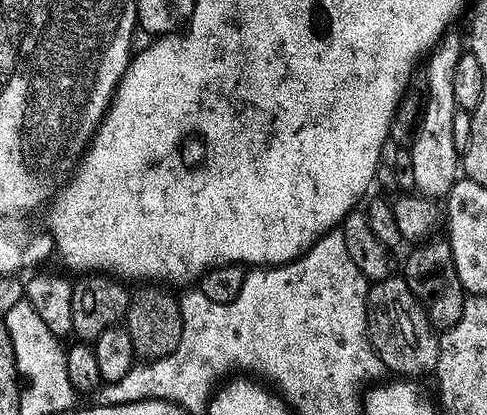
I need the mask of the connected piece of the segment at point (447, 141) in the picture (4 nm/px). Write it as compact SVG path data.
M441 40L427 57L428 84L426 83L424 117L416 131L416 140L410 146L415 191L429 198L447 197L462 172L462 156L454 146L454 114L457 110L454 98L454 66L458 66L462 47L460 48L458 41L450 40Z

